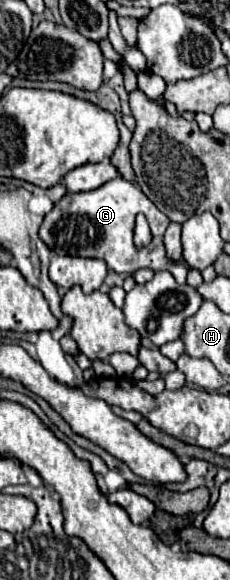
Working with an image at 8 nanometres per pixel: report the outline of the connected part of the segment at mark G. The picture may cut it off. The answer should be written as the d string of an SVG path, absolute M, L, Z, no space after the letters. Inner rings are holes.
M116 177L108 181L106 185L88 193L66 193L54 205L54 209L44 217L40 225L40 237L58 255L104 259L108 269L116 273L132 273L144 267L150 267L154 271L168 269L178 283L186 283L186 273L188 273L186 267L170 261L164 251L162 237L168 225L170 225L170 219L156 209L156 205L142 193L140 187L126 181L124 177ZM138 213L144 213L148 217L148 223L154 235L152 243L144 249L136 249L132 241L134 217Z

